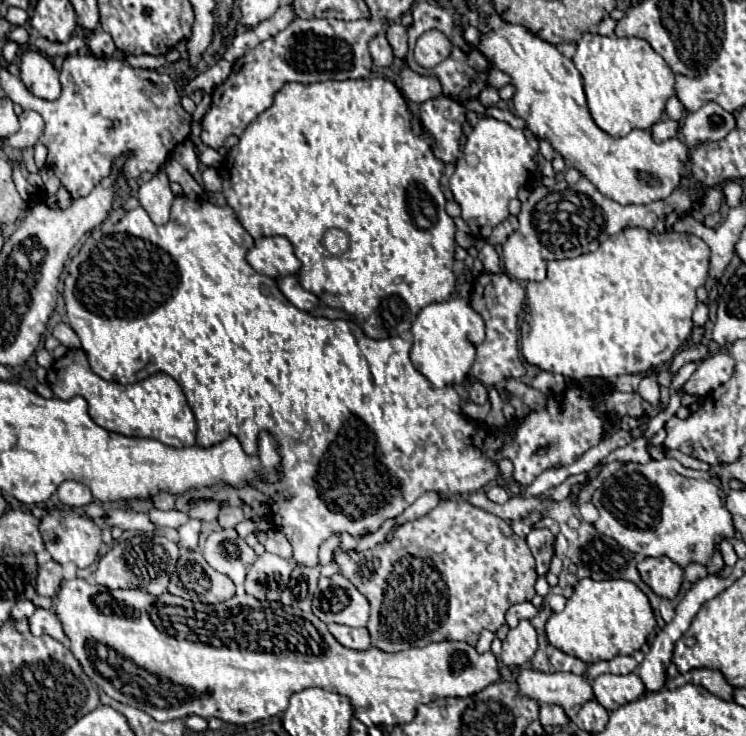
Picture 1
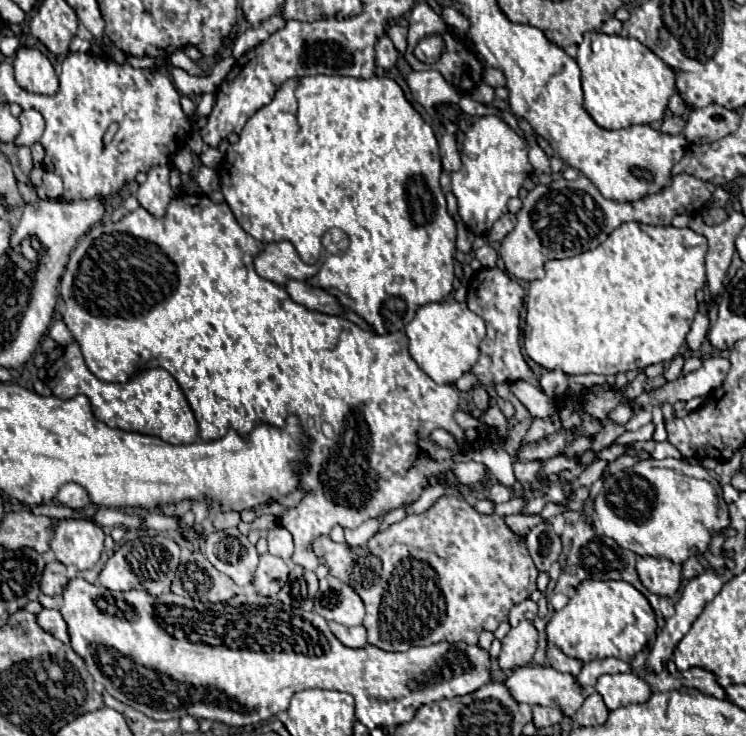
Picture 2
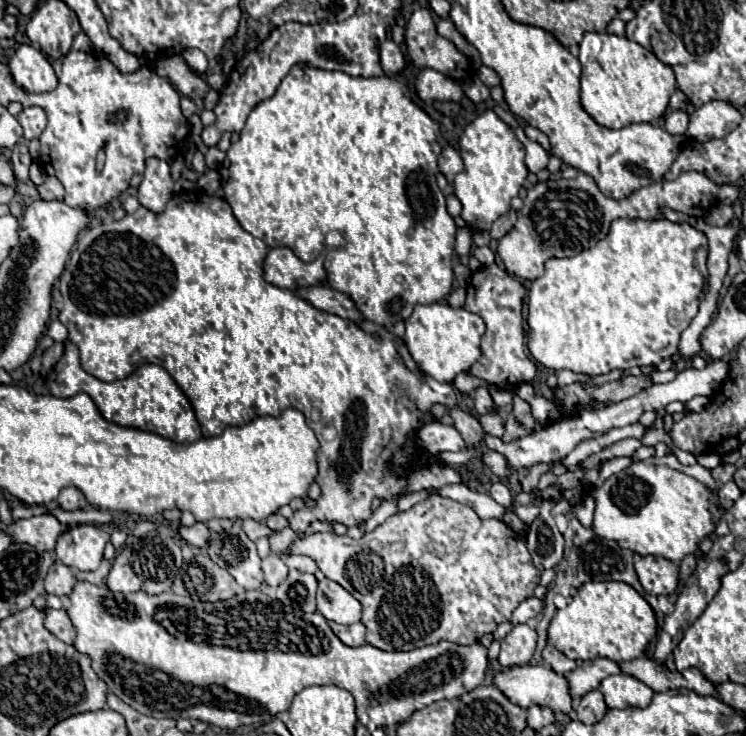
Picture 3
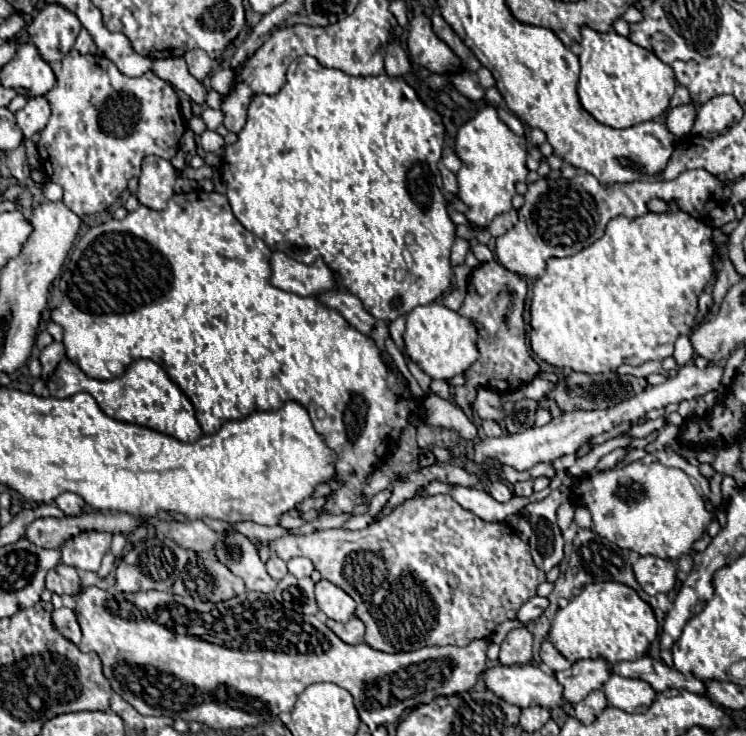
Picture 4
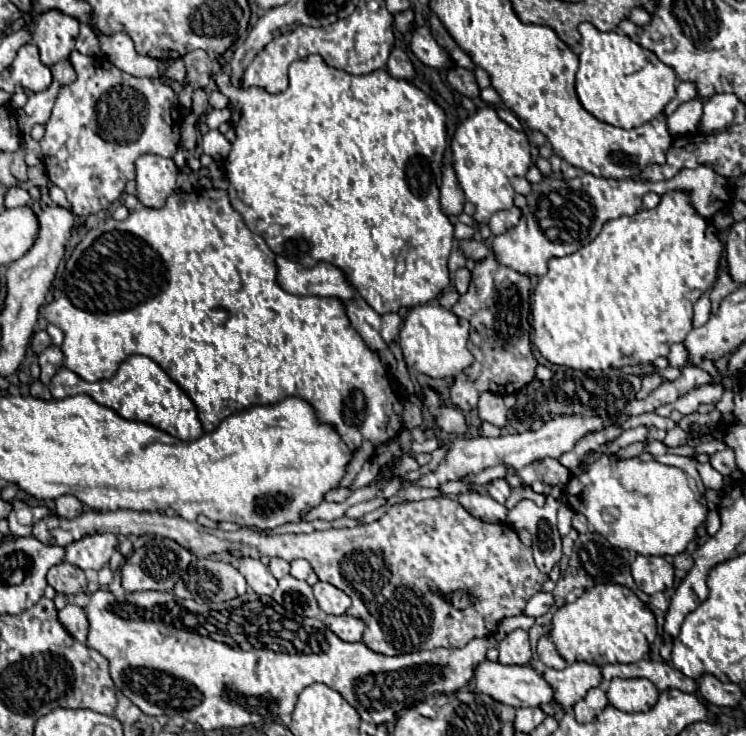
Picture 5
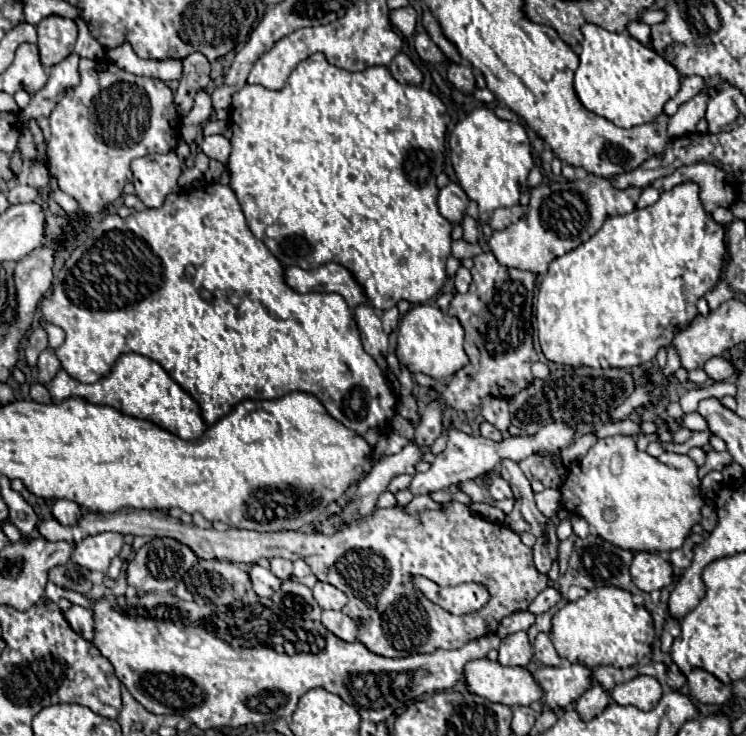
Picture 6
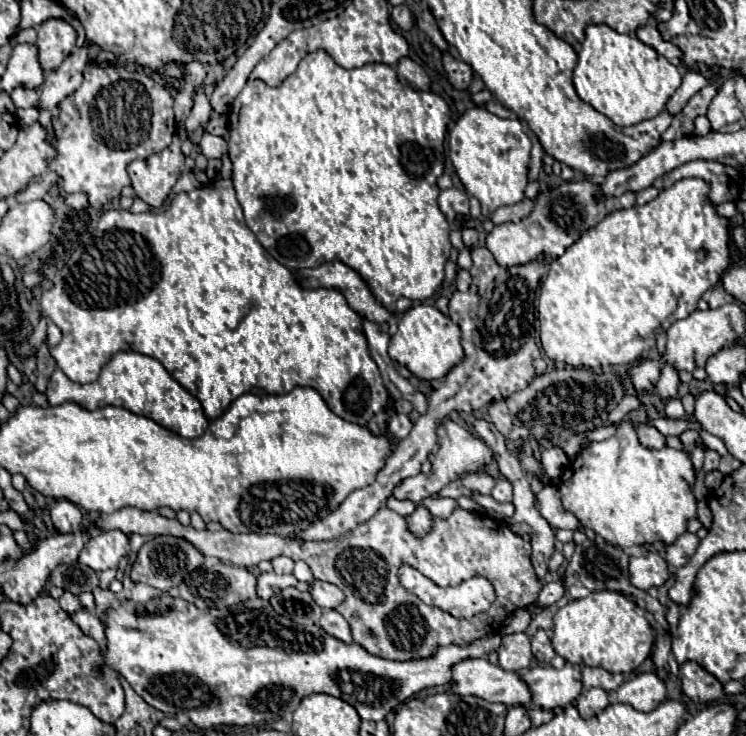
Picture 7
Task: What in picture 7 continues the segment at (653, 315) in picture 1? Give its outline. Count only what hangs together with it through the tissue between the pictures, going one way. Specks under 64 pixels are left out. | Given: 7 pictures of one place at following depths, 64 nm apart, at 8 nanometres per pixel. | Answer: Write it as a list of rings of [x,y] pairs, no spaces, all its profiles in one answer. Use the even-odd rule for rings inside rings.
[[[682,178],[670,188],[660,190],[658,196],[644,206],[608,214],[550,264],[537,306],[540,342],[550,360],[574,368],[634,364],[646,358],[656,346],[656,330],[676,310],[682,290],[694,290],[696,308],[698,296],[710,286],[716,286],[730,266],[730,220],[716,212],[708,192],[708,182],[700,178]]]

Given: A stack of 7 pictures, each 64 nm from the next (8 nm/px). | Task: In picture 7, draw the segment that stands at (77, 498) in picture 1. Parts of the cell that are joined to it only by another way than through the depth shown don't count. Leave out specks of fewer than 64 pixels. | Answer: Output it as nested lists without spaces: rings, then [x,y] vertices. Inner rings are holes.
[[[58,500],[56,506],[50,510],[50,516],[52,516],[52,524],[54,524],[56,532],[60,532],[60,534],[76,532],[82,522],[80,510],[68,500]]]

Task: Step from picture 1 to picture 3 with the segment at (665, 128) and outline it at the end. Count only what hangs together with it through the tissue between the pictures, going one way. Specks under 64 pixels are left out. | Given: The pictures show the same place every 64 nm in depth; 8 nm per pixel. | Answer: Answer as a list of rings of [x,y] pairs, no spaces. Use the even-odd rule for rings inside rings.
[[[672,110],[668,112],[666,120],[664,120],[664,128],[670,132],[670,134],[684,134],[686,132],[686,126],[688,126],[688,112],[684,110]]]

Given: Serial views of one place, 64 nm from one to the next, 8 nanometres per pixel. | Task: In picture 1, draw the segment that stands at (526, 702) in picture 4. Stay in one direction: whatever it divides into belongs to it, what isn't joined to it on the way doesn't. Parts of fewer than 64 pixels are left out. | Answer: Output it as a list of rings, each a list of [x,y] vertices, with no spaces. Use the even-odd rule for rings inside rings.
[[[532,668],[520,670],[516,686],[522,696],[540,704],[558,704],[568,718],[574,718],[584,702],[594,698],[590,682],[570,672],[540,672]]]

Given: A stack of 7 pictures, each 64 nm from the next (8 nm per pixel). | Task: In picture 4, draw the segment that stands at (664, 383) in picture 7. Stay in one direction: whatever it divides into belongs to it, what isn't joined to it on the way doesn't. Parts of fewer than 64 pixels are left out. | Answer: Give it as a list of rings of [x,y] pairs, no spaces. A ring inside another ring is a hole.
[[[688,336],[678,338],[678,342],[674,344],[674,354],[672,356],[674,356],[674,360],[676,360],[678,366],[684,366],[688,360],[694,358],[694,348],[692,348]]]

